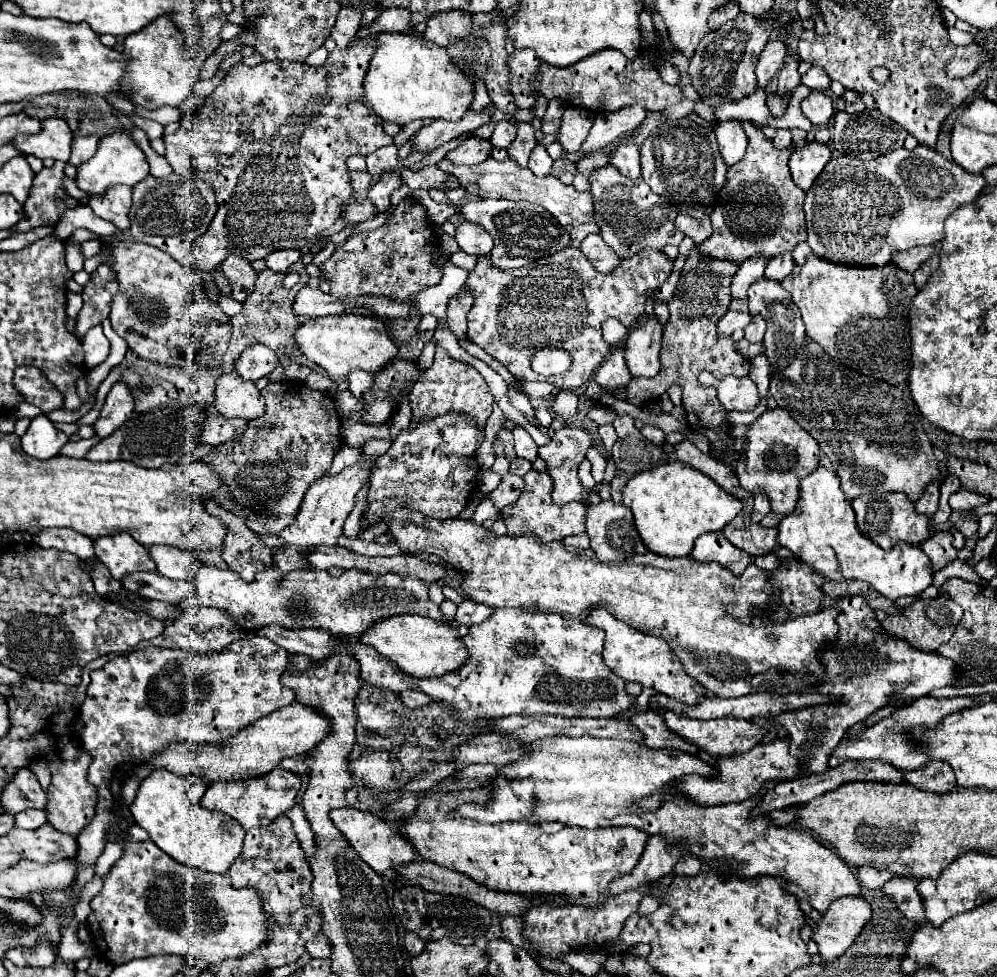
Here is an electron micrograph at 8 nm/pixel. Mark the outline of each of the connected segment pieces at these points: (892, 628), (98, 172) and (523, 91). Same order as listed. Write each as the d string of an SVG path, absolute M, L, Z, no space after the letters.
M935 597L935 599L917 599L909 607L901 609L901 613L897 613L897 615L887 615L883 611L875 611L875 617L877 617L879 625L887 633L905 637L911 647L925 649L925 651L937 651L937 647L941 643L945 643L945 641L951 639L951 635L955 631L955 625L963 617L963 609L955 601L951 601L951 599Z
M113 133L103 137L97 145L97 153L89 161L77 167L75 183L89 197L99 197L99 195L105 195L107 187L113 187L113 185L135 187L147 175L149 175L149 165L145 161L145 153L135 145L135 141L131 141L131 137L123 133Z
M515 49L509 59L509 73L511 73L511 95L519 109L529 109L537 97L533 91L533 81L539 71L539 57L531 49Z

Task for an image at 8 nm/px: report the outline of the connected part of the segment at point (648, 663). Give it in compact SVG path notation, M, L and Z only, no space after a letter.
M601 607L587 617L587 623L605 631L605 663L621 679L639 683L643 689L653 687L657 695L673 697L685 705L697 705L699 699L705 697L705 689L693 677L687 677L683 663L679 661L679 657L675 657L675 653L671 653L667 641L627 627L623 621L615 619Z

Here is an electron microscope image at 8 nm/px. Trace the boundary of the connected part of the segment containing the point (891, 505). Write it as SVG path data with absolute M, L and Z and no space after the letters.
M883 493L879 497L857 497L853 499L853 511L857 515L857 529L867 539L875 541L881 549L891 549L897 541L909 545L921 545L929 537L929 519L915 513L913 503L903 493Z

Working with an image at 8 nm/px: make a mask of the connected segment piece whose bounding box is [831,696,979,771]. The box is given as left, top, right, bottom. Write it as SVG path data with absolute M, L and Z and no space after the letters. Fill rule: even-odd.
M962 696L957 699L935 699L935 697L921 697L915 699L911 705L897 709L891 717L875 723L873 727L867 727L861 735L853 737L853 739L843 739L835 751L831 751L831 755L839 757L839 759L855 759L855 761L865 761L865 759L879 759L879 761L887 761L889 765L895 765L897 769L903 771L913 771L919 769L923 763L929 761L929 757L925 757L925 753L917 751L913 745L909 745L907 729L917 727L917 725L929 725L935 727L937 723L941 723L947 715L955 713L955 711L963 711L967 707L979 704L978 696Z

